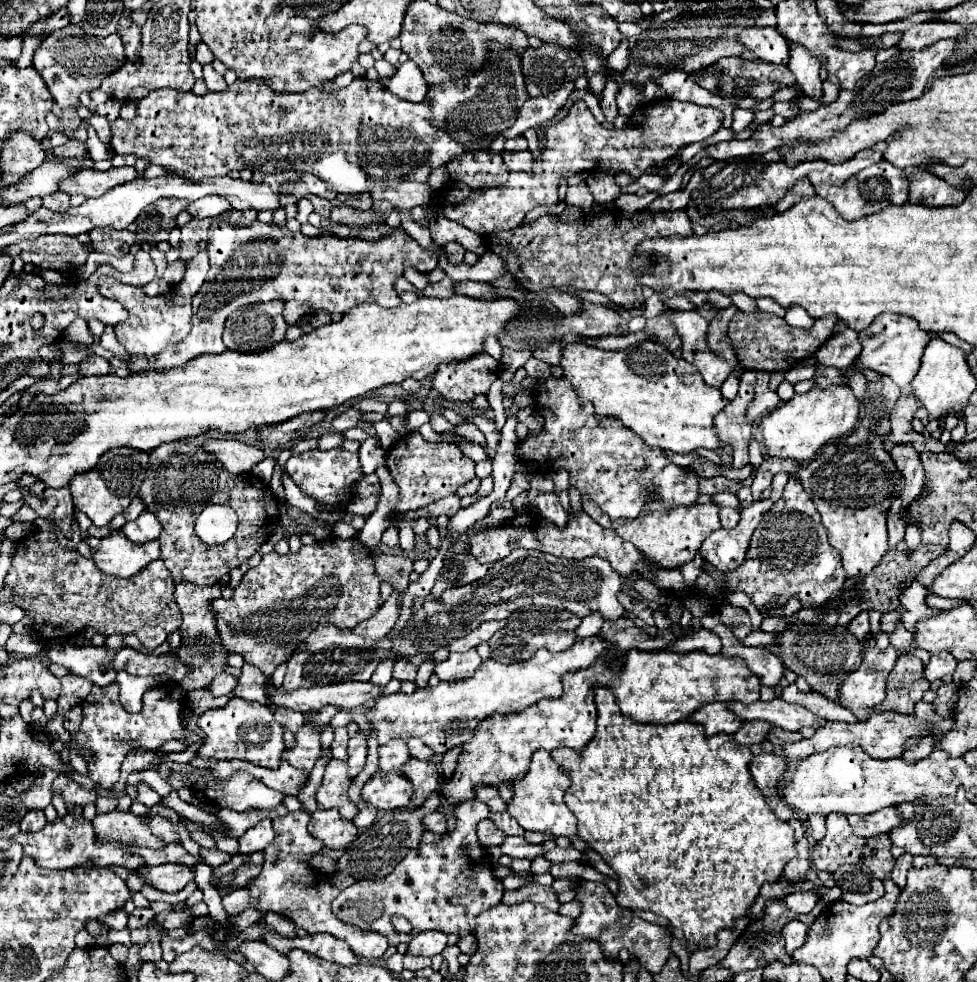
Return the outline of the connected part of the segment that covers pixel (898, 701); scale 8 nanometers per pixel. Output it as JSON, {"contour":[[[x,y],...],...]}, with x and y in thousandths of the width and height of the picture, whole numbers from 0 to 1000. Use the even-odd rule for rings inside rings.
{"contour":[[[921,666],[917,678],[913,680],[907,697],[907,713],[899,723],[933,727],[936,717],[944,713],[944,705],[952,701],[952,695],[946,692],[946,676],[933,666]]]}

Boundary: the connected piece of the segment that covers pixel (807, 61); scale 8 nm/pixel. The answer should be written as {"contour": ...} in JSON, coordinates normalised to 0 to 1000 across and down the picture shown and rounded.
{"contour":[[[809,45],[809,63],[807,69],[815,77],[815,86],[821,90],[821,94],[833,102],[841,102],[841,84],[837,77],[839,63],[833,57],[827,57],[823,49],[817,45]]]}

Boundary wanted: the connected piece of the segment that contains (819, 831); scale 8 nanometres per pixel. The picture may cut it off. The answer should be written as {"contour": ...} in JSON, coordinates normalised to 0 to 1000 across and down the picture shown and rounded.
{"contour":[[[831,829],[827,833],[830,850],[835,856],[841,855],[840,851],[844,850],[845,843],[843,843],[843,835],[845,835],[845,831],[839,831],[839,829]]]}

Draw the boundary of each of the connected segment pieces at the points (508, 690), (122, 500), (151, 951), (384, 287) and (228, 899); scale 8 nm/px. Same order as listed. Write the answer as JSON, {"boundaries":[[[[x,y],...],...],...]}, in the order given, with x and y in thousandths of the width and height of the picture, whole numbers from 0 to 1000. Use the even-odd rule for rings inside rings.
{"boundaries":[[[[612,648],[590,652],[590,656],[573,666],[561,662],[551,662],[545,672],[530,676],[510,676],[506,672],[493,674],[487,686],[471,695],[450,695],[448,699],[428,701],[424,707],[397,707],[389,709],[387,715],[375,723],[379,745],[385,749],[387,758],[395,758],[403,752],[430,752],[446,768],[454,768],[465,760],[479,756],[491,733],[504,725],[532,725],[555,711],[569,711],[575,705],[575,686],[588,684],[608,676],[612,670],[633,672],[635,666],[618,666],[622,654]]],[[[131,454],[115,456],[106,460],[106,464],[102,464],[100,473],[94,479],[78,483],[72,489],[72,501],[74,501],[76,515],[82,521],[86,521],[98,536],[108,536],[119,523],[131,517],[135,507],[139,507],[143,493],[151,479],[151,466],[154,466],[151,460],[143,460]]],[[[151,943],[151,947],[154,947],[154,955],[151,955],[151,959],[143,965],[143,976],[145,976],[147,980],[162,980],[162,978],[166,978],[164,955],[162,955],[160,945]]],[[[264,224],[256,232],[240,232],[229,226],[217,228],[213,232],[213,261],[213,283],[197,303],[197,336],[184,350],[170,354],[158,367],[158,375],[162,377],[190,373],[194,367],[213,358],[229,358],[231,354],[225,348],[229,328],[248,310],[274,308],[287,301],[287,305],[293,308],[293,326],[297,332],[303,330],[305,324],[325,316],[354,320],[366,310],[407,312],[409,303],[403,295],[403,287],[414,273],[424,271],[430,277],[440,277],[446,271],[446,261],[430,253],[418,240],[411,240],[405,248],[399,246],[399,240],[387,246],[366,242],[352,244],[338,238],[315,242],[309,236],[297,236],[295,232],[268,228]]],[[[254,904],[237,906],[235,910],[229,912],[227,921],[229,921],[233,933],[244,933],[244,931],[248,931],[248,929],[254,927],[254,925],[258,925],[258,927],[264,925],[264,916],[256,912],[256,906],[254,906]]]]}

